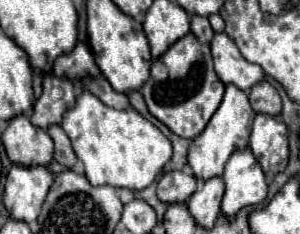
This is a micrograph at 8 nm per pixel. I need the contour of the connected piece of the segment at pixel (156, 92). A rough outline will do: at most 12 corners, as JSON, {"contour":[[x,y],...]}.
{"contour":[[193,33],[153,61],[141,93],[153,117],[191,141],[225,85]]}

